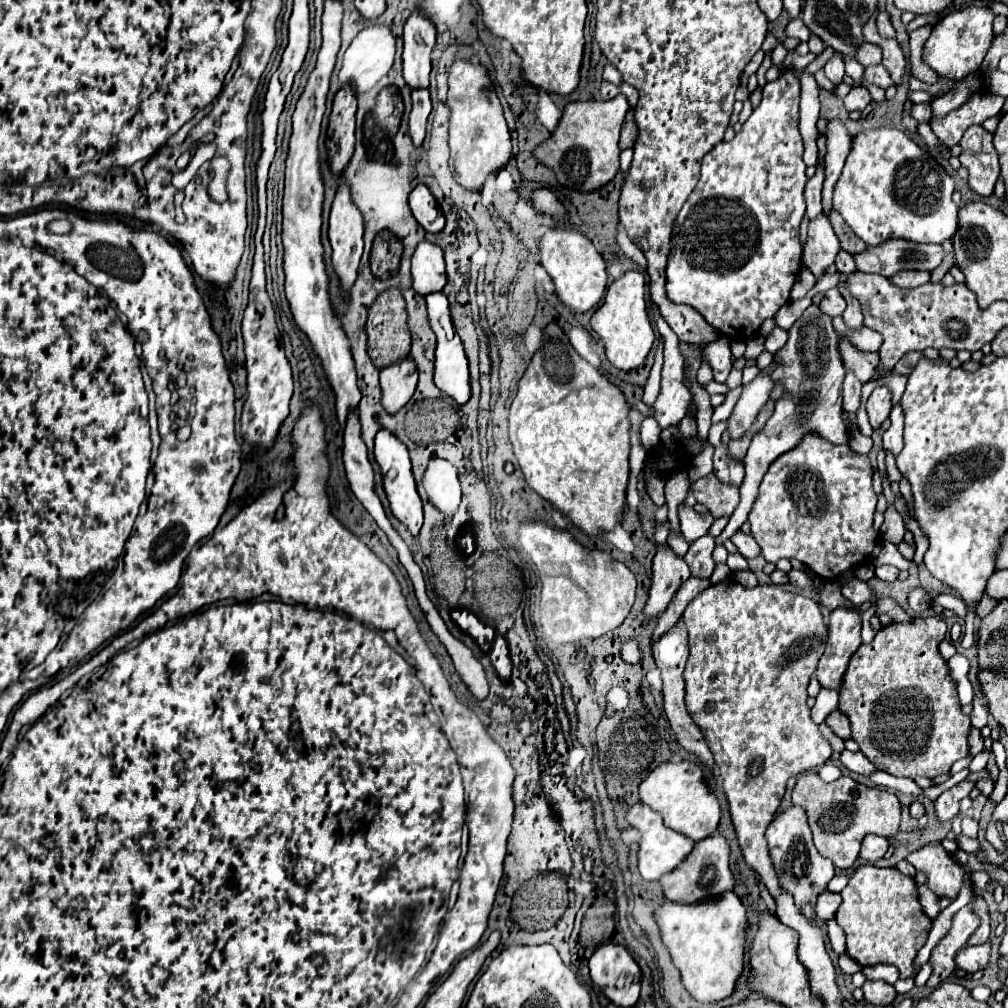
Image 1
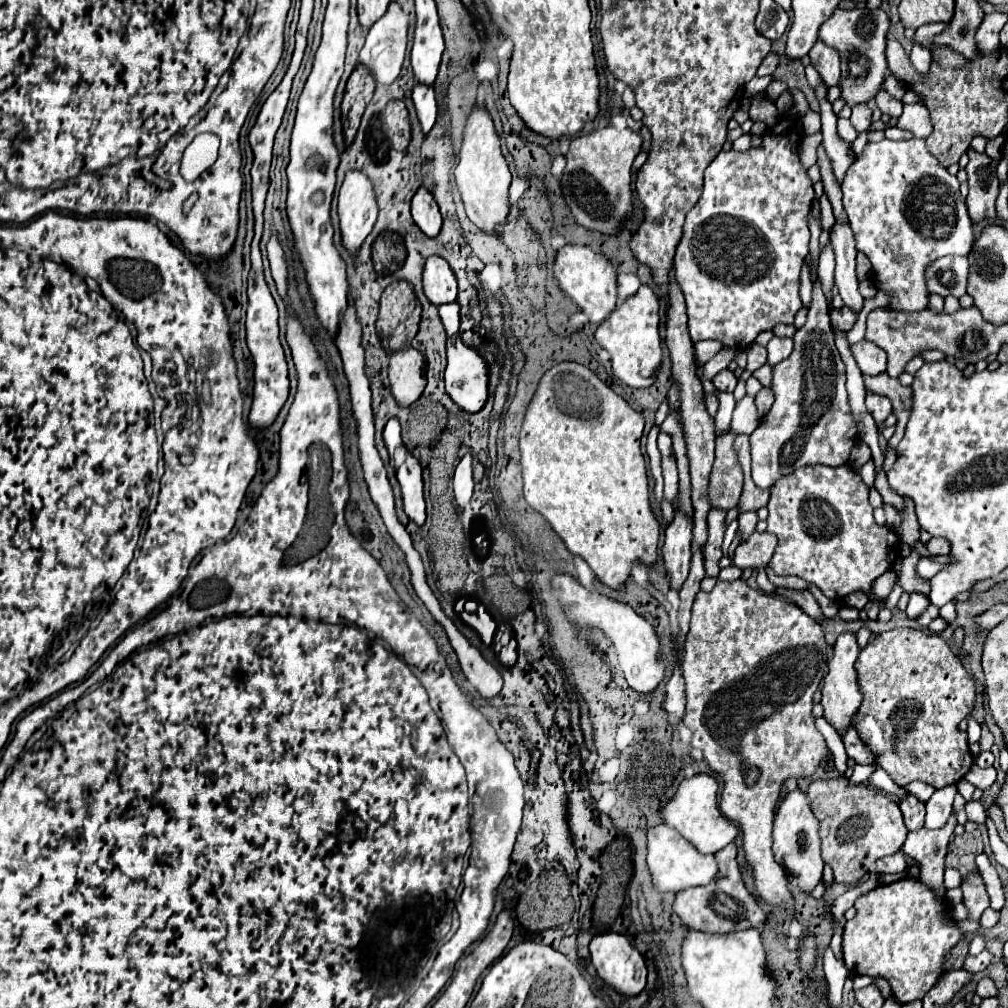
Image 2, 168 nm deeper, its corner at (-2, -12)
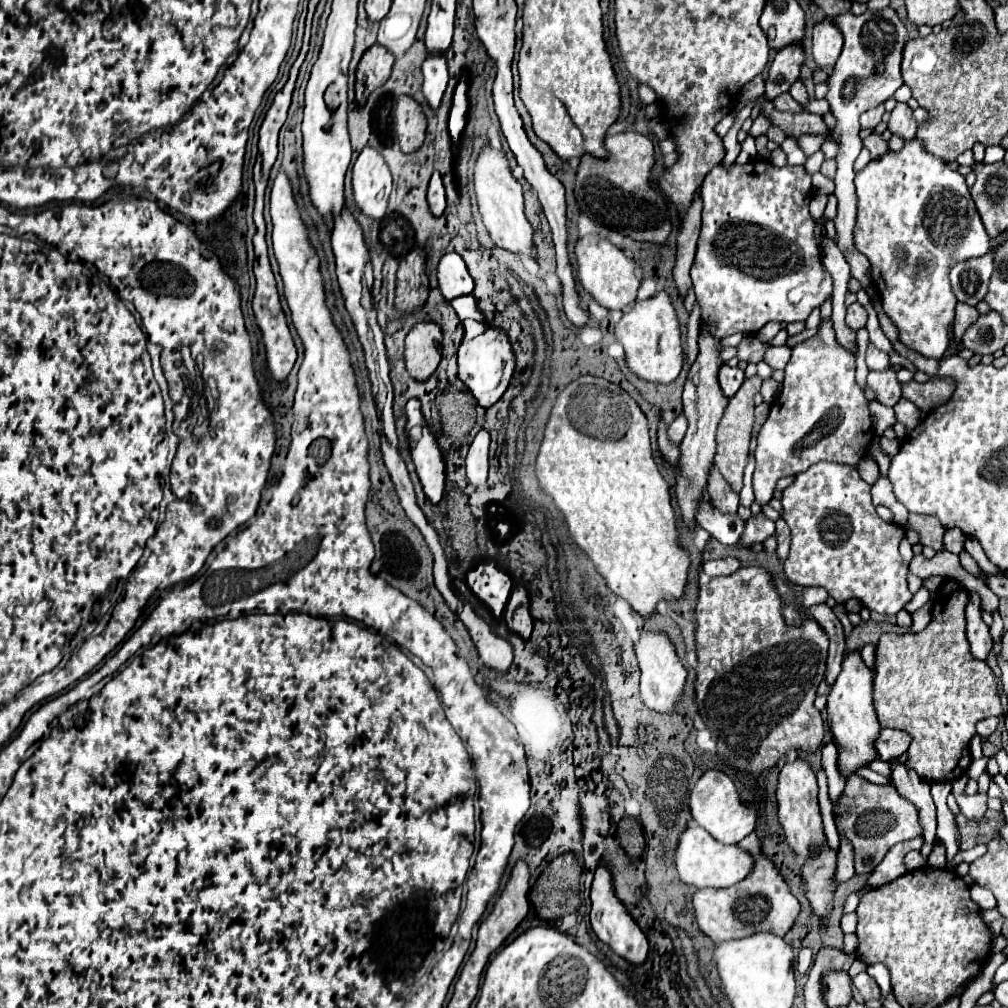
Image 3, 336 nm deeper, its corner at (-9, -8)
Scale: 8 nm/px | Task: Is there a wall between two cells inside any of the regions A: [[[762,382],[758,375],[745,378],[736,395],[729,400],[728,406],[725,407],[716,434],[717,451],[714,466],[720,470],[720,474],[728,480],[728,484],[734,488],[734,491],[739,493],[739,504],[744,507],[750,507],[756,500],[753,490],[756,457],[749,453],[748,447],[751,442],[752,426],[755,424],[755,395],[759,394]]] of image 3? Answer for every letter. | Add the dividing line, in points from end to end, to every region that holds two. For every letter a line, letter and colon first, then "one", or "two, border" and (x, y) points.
A: two, border (749, 453), (742, 472), (742, 484), (739, 494)

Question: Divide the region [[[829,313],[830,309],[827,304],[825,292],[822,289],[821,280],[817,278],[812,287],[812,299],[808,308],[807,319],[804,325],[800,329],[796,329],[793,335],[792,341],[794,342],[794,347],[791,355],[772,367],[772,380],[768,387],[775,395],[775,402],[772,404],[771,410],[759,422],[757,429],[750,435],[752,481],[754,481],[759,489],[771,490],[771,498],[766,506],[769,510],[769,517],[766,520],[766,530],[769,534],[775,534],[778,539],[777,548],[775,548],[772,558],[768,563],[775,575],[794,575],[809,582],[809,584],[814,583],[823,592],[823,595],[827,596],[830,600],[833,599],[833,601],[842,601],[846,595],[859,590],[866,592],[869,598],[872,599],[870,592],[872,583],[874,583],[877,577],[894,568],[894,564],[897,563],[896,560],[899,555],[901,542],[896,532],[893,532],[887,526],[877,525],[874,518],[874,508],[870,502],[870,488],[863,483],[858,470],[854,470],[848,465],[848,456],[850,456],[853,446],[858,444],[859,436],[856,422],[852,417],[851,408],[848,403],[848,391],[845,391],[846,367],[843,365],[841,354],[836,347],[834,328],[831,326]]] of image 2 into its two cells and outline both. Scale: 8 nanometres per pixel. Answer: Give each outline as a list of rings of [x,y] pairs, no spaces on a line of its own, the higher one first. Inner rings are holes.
[[[817,278],[812,287],[807,319],[793,335],[794,347],[791,355],[772,367],[772,380],[768,387],[775,395],[775,402],[750,435],[752,481],[759,489],[770,489],[780,477],[793,473],[799,467],[815,464],[837,467],[848,464],[848,456],[853,446],[858,444],[858,429],[848,403],[848,391],[845,391],[846,367],[836,347],[829,313],[821,280]]]
[[[823,464],[803,466],[780,477],[770,490],[771,498],[766,506],[769,510],[766,530],[778,539],[777,548],[768,563],[773,573],[779,576],[794,575],[809,584],[814,583],[823,595],[833,601],[842,601],[846,595],[859,590],[866,592],[872,599],[872,583],[894,568],[901,542],[896,532],[887,526],[877,525],[870,502],[870,488],[863,483],[858,470],[848,464],[837,467]]]

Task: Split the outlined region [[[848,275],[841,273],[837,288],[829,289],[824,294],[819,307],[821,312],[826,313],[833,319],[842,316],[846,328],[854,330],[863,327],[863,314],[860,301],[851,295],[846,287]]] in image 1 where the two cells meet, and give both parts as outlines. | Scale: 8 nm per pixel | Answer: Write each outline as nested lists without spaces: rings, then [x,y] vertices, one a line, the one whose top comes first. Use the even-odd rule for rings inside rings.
[[[841,273],[839,283],[837,285],[838,291],[842,297],[845,298],[846,309],[843,313],[842,319],[844,319],[846,328],[854,330],[863,327],[863,314],[860,301],[851,295],[851,292],[846,287],[848,275]]]
[[[837,288],[829,289],[829,291],[824,294],[823,300],[820,302],[819,307],[821,312],[826,313],[833,319],[838,316],[843,316],[846,309],[845,298],[842,297]]]

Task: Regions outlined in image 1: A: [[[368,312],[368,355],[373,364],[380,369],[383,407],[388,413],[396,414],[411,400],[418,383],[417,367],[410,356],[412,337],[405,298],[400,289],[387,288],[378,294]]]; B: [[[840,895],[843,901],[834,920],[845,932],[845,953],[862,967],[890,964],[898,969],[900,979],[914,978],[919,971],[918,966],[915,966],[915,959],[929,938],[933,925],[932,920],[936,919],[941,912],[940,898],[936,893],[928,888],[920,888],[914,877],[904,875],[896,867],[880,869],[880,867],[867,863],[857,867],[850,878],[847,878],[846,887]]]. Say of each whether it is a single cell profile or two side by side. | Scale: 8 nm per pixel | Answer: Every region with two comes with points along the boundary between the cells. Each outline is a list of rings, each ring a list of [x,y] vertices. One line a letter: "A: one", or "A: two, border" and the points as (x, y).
A: two, border (409, 355), (407, 354), (395, 362), (388, 363), (380, 369)
B: two, border (920, 888), (916, 892), (918, 901), (922, 911), (931, 920)

